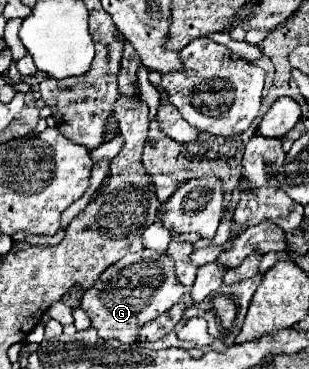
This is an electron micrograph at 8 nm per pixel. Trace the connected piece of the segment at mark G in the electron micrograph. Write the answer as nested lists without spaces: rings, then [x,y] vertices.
[[[144,249],[138,253],[128,253],[118,263],[110,265],[100,275],[96,285],[84,293],[82,309],[90,315],[92,327],[98,331],[100,339],[118,339],[132,345],[140,327],[176,305],[184,293],[186,289],[180,285],[180,281],[176,281],[176,271],[168,251],[160,253]]]

